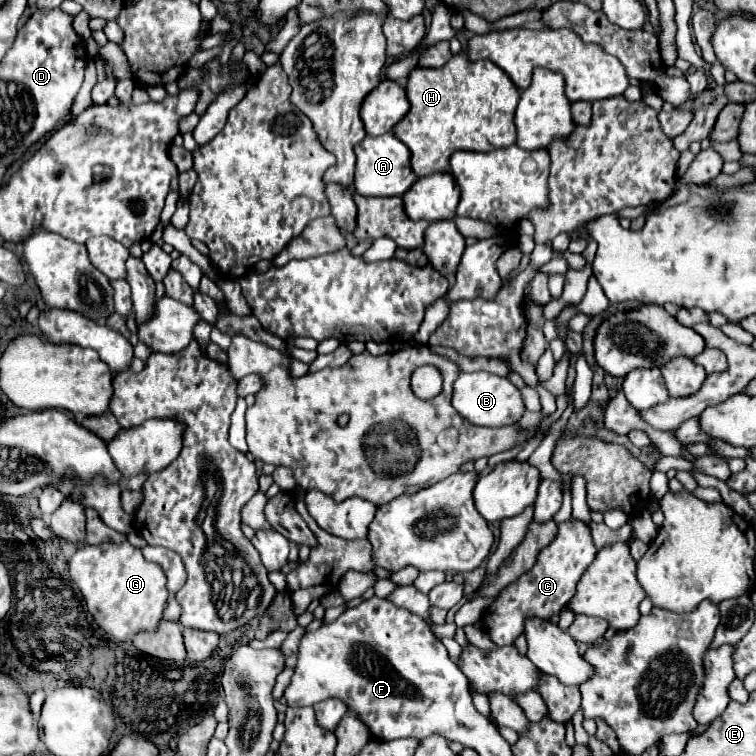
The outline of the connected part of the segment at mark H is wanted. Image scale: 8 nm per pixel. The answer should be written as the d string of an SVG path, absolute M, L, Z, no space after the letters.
M461 52L453 56L441 68L415 68L407 80L407 98L411 102L409 114L393 128L395 136L411 150L411 168L419 178L445 172L449 168L449 158L457 150L471 152L493 152L499 148L509 148L517 142L517 126L513 122L515 108L519 104L519 88L509 80L509 76L489 60L469 62L467 54Z

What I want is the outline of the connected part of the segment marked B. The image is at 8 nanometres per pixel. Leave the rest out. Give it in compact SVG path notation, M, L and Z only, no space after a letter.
M461 372L453 386L451 404L463 418L477 426L509 426L515 424L525 412L519 390L507 378L489 372Z

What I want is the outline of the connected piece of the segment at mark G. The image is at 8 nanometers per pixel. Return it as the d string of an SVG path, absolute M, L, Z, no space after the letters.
M127 540L121 544L105 542L97 546L81 546L69 558L69 576L81 590L89 612L97 624L117 640L129 640L141 630L153 630L163 618L169 598L163 570L147 562L139 548Z

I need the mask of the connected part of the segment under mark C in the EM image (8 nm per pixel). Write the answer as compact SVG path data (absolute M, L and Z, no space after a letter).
M571 518L557 524L557 536L537 554L535 566L513 584L509 584L487 608L481 624L491 642L497 646L509 646L523 632L523 620L527 616L539 616L547 620L549 616L557 614L565 606L565 602L573 598L577 582L593 562L595 554L597 550L591 540L591 530L585 522Z

